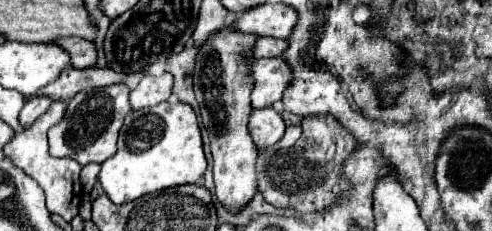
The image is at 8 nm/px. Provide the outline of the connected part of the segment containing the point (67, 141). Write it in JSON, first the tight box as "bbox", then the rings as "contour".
{"bbox":[48,84,130,166],"contour":[[[112,84],[100,90],[76,94],[68,102],[64,118],[56,126],[52,126],[52,130],[48,132],[50,154],[56,158],[72,158],[82,166],[90,162],[102,164],[112,154],[116,154],[118,134],[120,134],[126,114],[130,112],[128,94],[130,90],[126,84]]]}

